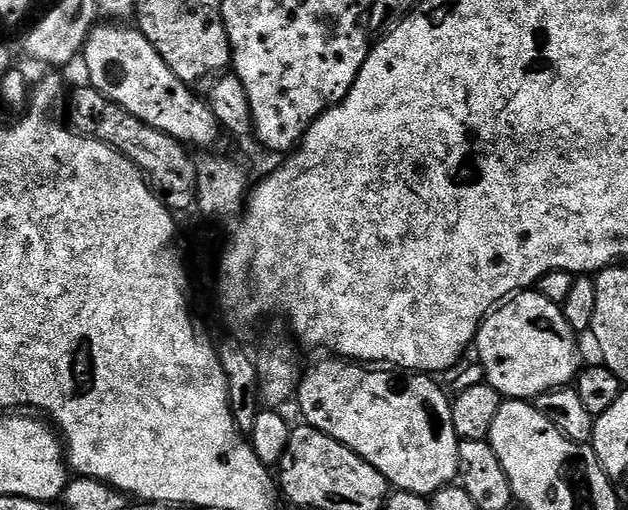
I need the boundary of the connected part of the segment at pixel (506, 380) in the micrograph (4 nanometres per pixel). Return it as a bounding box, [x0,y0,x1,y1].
[476,289,580,400]

